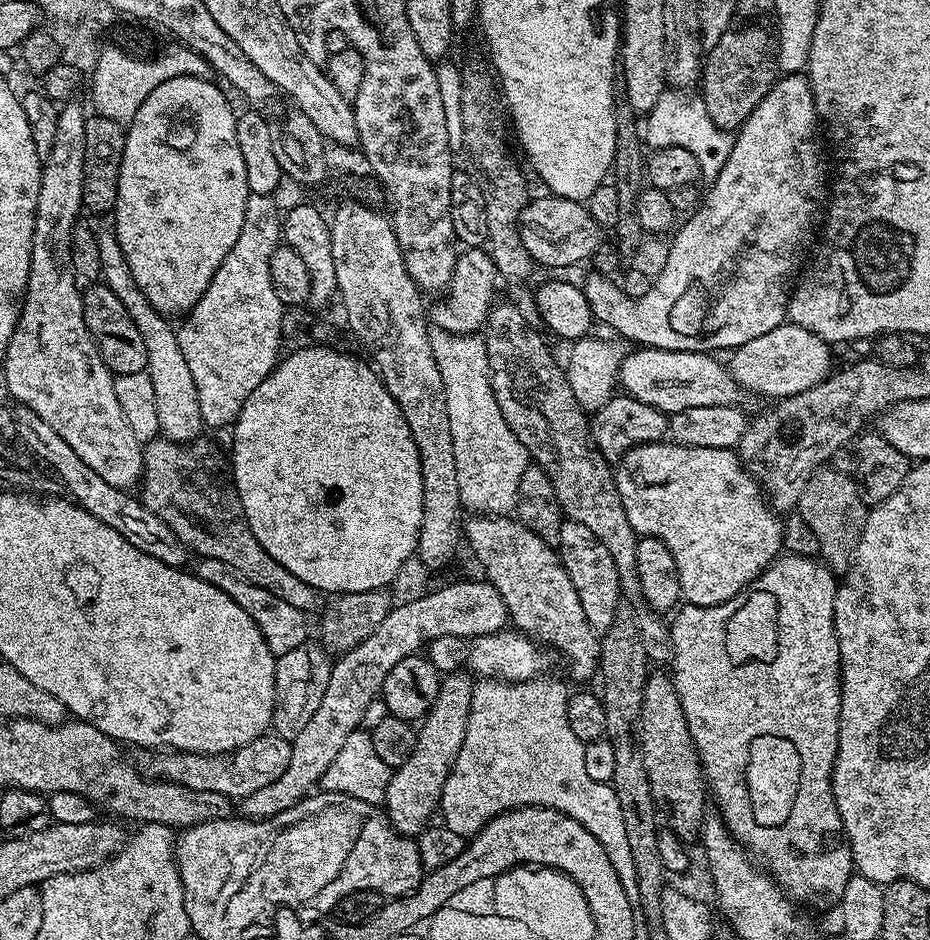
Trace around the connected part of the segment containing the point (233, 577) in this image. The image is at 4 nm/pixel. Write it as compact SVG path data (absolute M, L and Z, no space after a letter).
M200 558L195 561L194 575L202 582L210 582L210 586L218 586L218 590L225 592L258 626L266 646L271 650L273 656L280 657L290 650L294 650L299 644L305 643L309 639L308 624L305 613L300 612L294 606L289 606L287 602L282 602L278 594L270 594L270 590L262 590L262 586L254 586L250 581L244 580L241 576L236 575L232 569L228 568L222 562L214 558Z

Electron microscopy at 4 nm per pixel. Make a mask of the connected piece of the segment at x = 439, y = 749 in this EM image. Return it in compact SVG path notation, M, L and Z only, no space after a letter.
M464 670L449 672L441 679L434 704L417 729L414 750L408 760L393 771L389 780L384 812L396 832L410 837L419 835L431 821L431 814L433 816L437 811L442 786L452 772L466 736L474 688L473 677Z

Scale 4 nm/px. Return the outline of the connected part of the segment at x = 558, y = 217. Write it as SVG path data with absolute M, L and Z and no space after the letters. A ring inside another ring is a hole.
M543 194L537 198L529 199L528 205L522 210L520 215L520 237L522 246L537 265L545 264L548 268L572 268L575 264L580 264L583 260L591 261L598 247L602 243L602 229L596 224L594 218L588 212L587 207L581 201L567 200L561 196Z

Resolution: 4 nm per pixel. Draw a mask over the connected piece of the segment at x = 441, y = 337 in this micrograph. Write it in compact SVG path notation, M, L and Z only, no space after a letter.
M433 327L428 337L446 390L446 414L450 414L450 438L454 438L460 503L472 514L508 516L516 507L521 468L529 464L530 457L526 446L518 442L514 430L506 426L502 410L498 410L488 373L484 336L456 335Z

